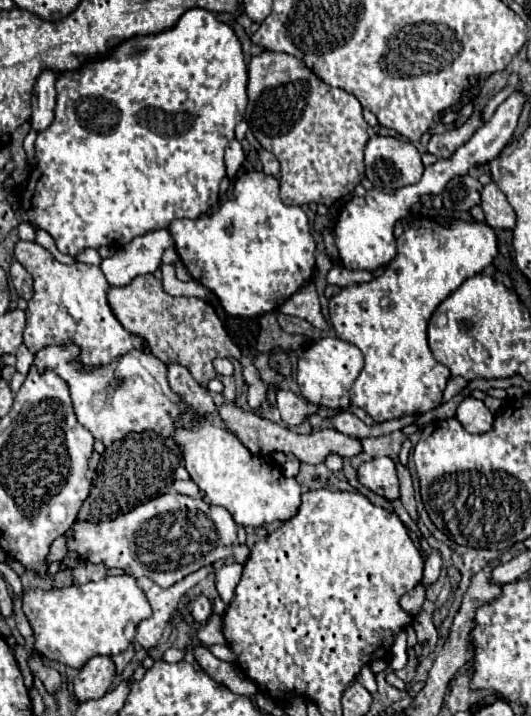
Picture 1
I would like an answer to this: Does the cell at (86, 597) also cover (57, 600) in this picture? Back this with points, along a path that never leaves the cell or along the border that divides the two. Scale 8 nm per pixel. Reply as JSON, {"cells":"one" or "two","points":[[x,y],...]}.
{"cells":"one","points":[[72,601]]}

